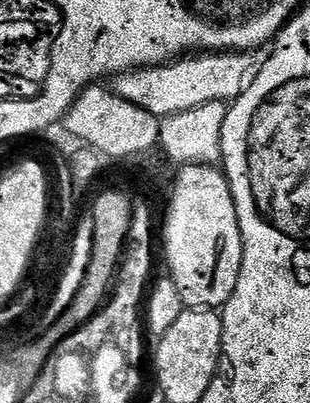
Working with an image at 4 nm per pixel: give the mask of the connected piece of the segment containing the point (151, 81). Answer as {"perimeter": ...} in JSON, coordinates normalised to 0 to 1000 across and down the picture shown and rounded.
{"perimeter":[[[639,129],[623,139],[590,139],[542,154],[532,164],[461,164],[442,174],[410,174],[403,184],[384,184],[365,196],[361,221],[390,243],[490,278],[519,298],[539,285],[645,268],[684,251],[752,256],[755,246],[774,241],[826,199],[839,164],[829,151],[819,156],[819,141],[806,129]]]}

